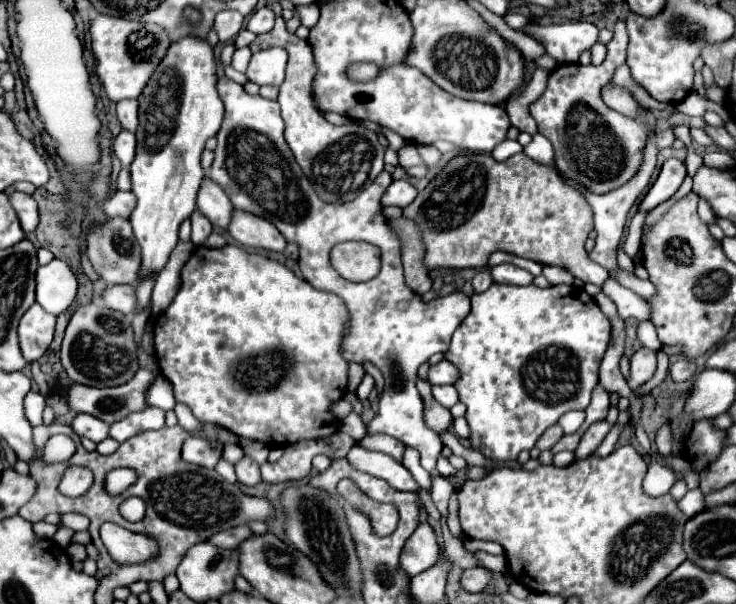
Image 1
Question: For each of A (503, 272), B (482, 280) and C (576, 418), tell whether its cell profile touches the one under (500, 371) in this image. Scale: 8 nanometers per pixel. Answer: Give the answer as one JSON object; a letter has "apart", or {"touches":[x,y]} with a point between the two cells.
{"A":{"touches":[512,284]},"B":{"touches":[484,290]},"C":{"touches":[567,413]}}

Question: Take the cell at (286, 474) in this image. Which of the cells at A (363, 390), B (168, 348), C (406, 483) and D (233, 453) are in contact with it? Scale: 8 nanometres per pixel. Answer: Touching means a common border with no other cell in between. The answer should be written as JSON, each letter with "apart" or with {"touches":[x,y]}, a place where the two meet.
{"A":"apart","B":{"touches":[311,439]},"C":{"touches":[350,450]},"D":"apart"}

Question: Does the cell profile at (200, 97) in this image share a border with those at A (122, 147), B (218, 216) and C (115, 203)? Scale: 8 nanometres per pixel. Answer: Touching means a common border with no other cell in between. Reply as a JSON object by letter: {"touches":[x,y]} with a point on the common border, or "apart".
{"A":{"touches":[135,149]},"B":{"touches":[197,191]},"C":{"touches":[136,203]}}

